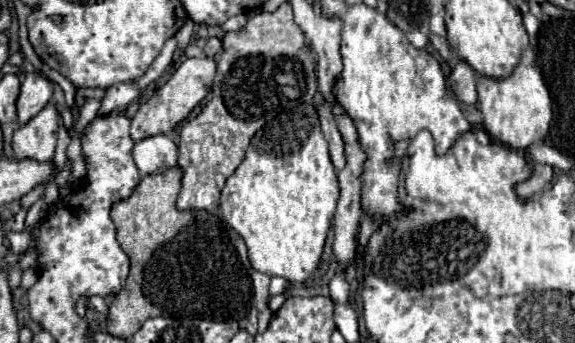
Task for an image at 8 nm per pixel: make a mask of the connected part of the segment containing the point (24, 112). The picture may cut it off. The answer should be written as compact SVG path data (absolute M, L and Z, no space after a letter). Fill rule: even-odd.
M26 73L22 87L20 87L20 97L18 97L18 123L24 125L30 121L36 113L40 113L52 99L54 95L54 85L40 73Z

